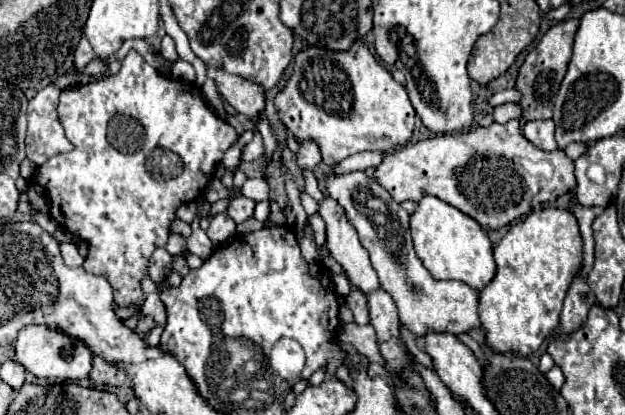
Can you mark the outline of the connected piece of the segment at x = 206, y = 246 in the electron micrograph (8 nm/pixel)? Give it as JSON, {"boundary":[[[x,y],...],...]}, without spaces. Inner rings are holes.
{"boundary":[[[198,211],[194,223],[192,223],[192,235],[188,237],[188,251],[194,253],[194,255],[198,255],[198,257],[202,257],[202,259],[208,259],[210,253],[212,253],[212,249],[214,249],[214,245],[208,239],[206,231],[200,229],[199,222],[201,218],[202,216]]]}

